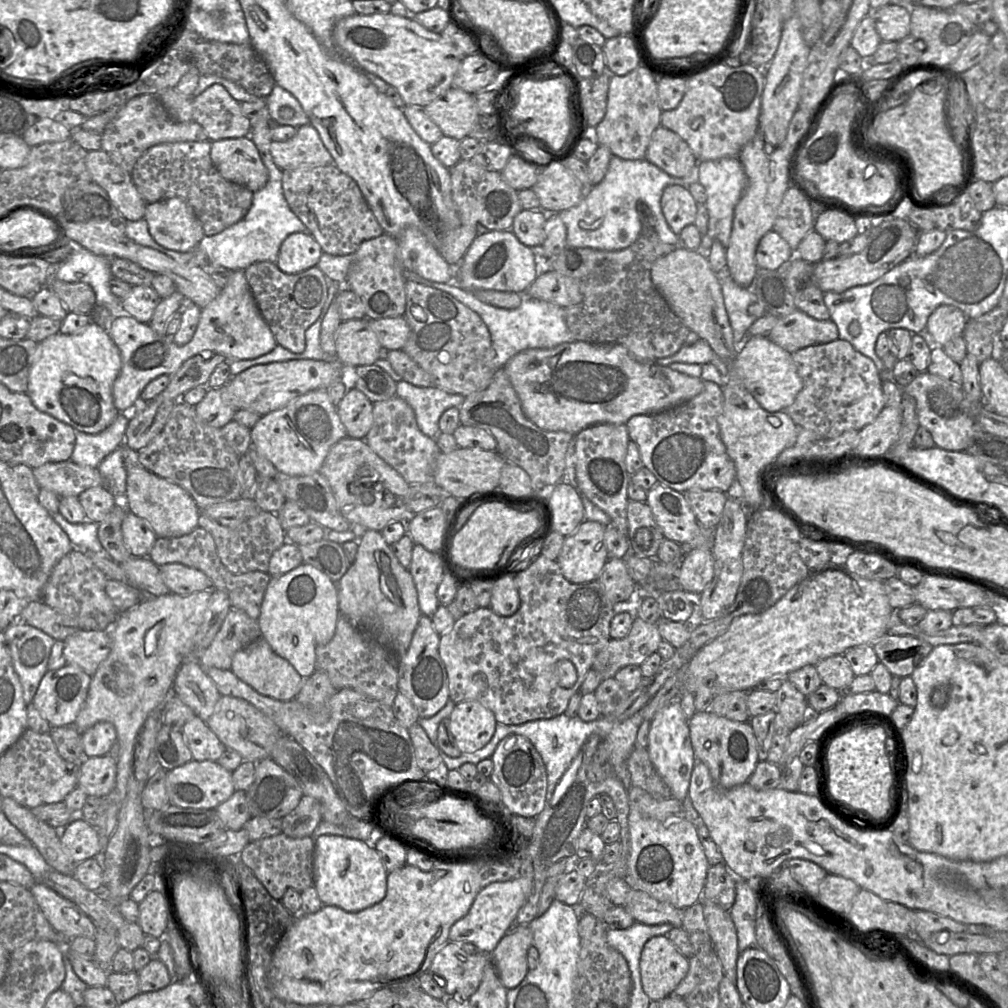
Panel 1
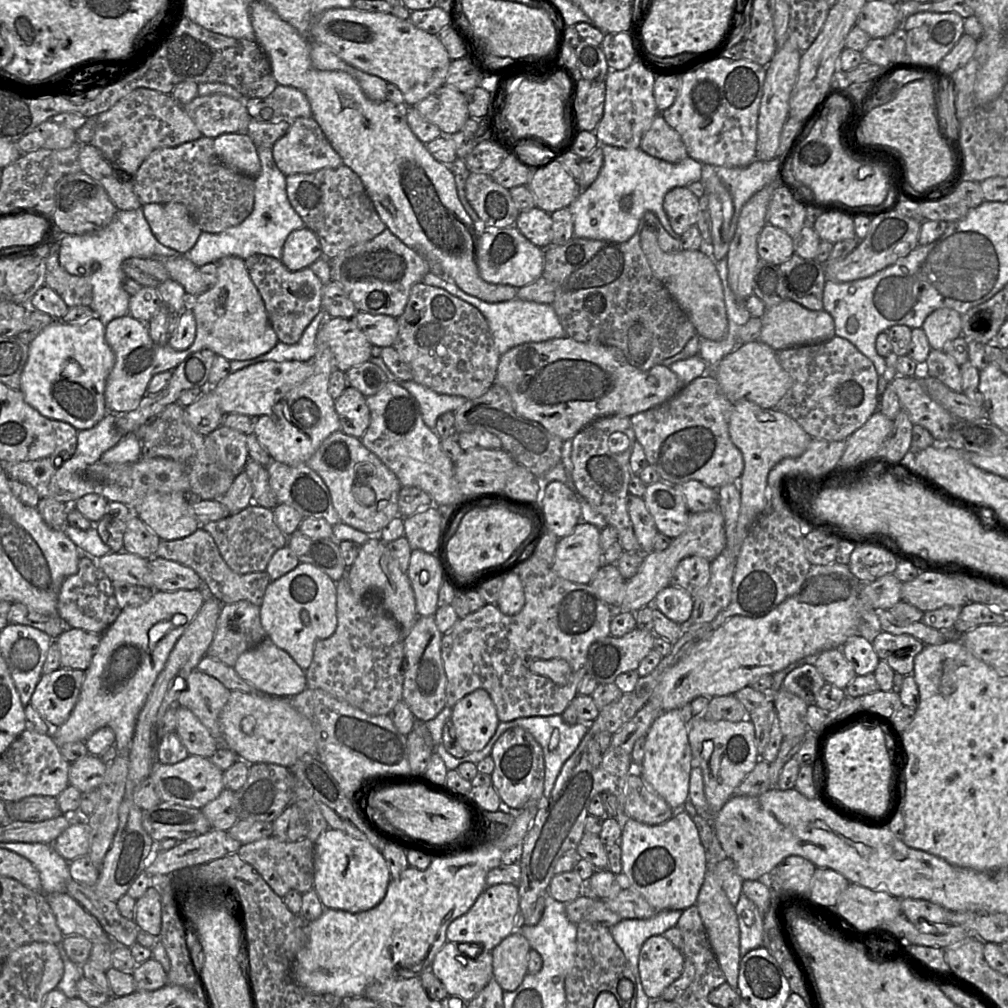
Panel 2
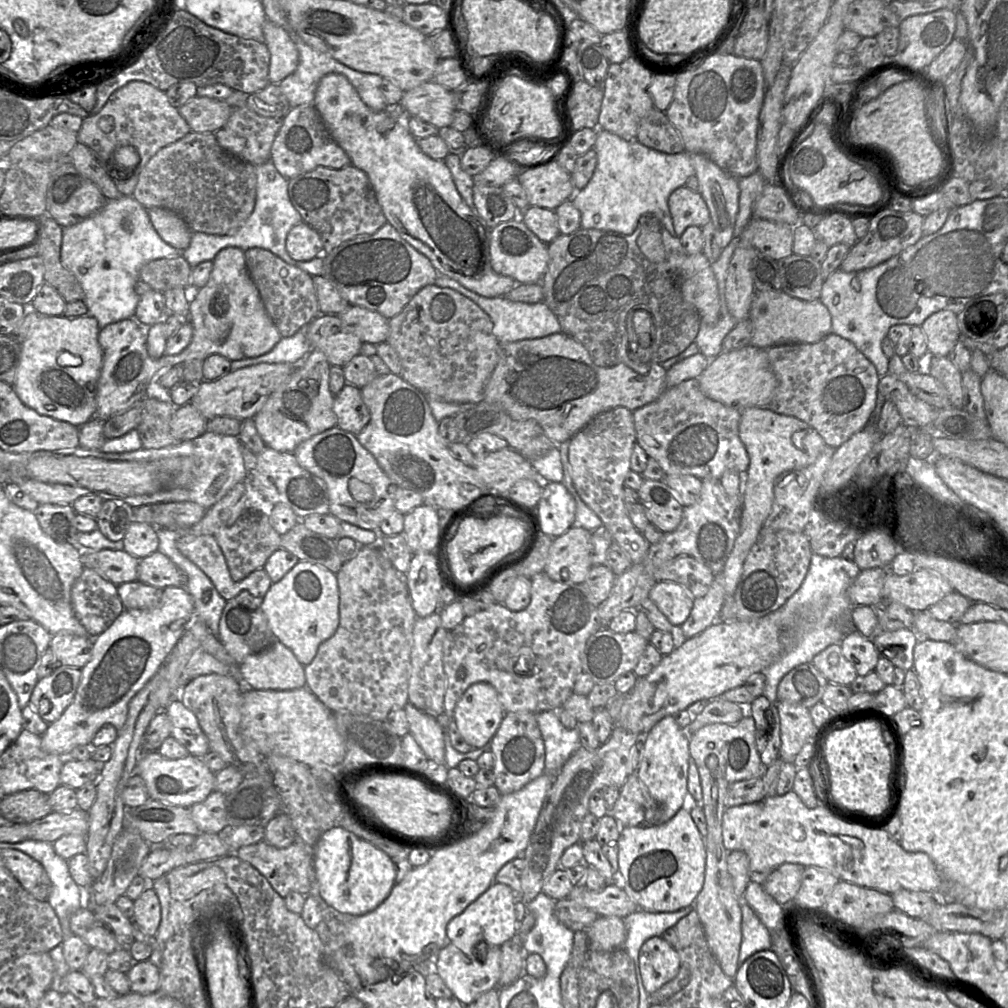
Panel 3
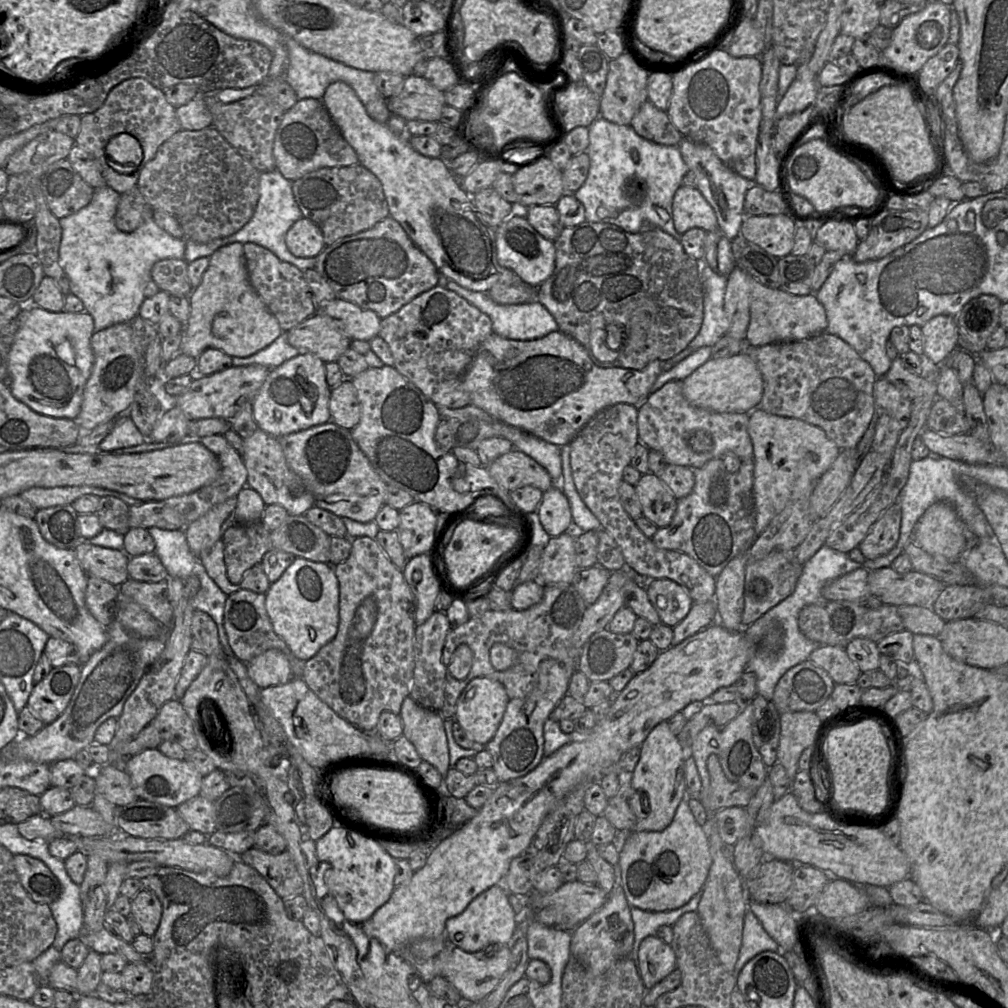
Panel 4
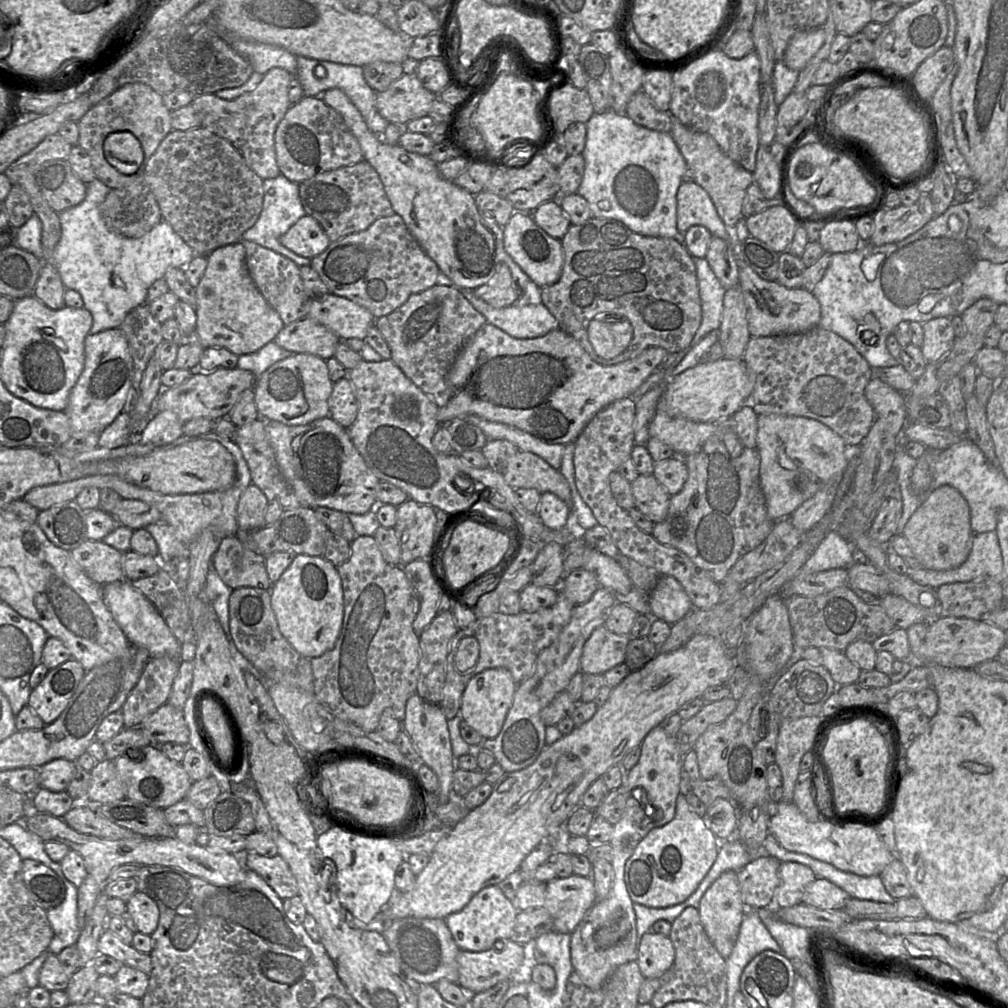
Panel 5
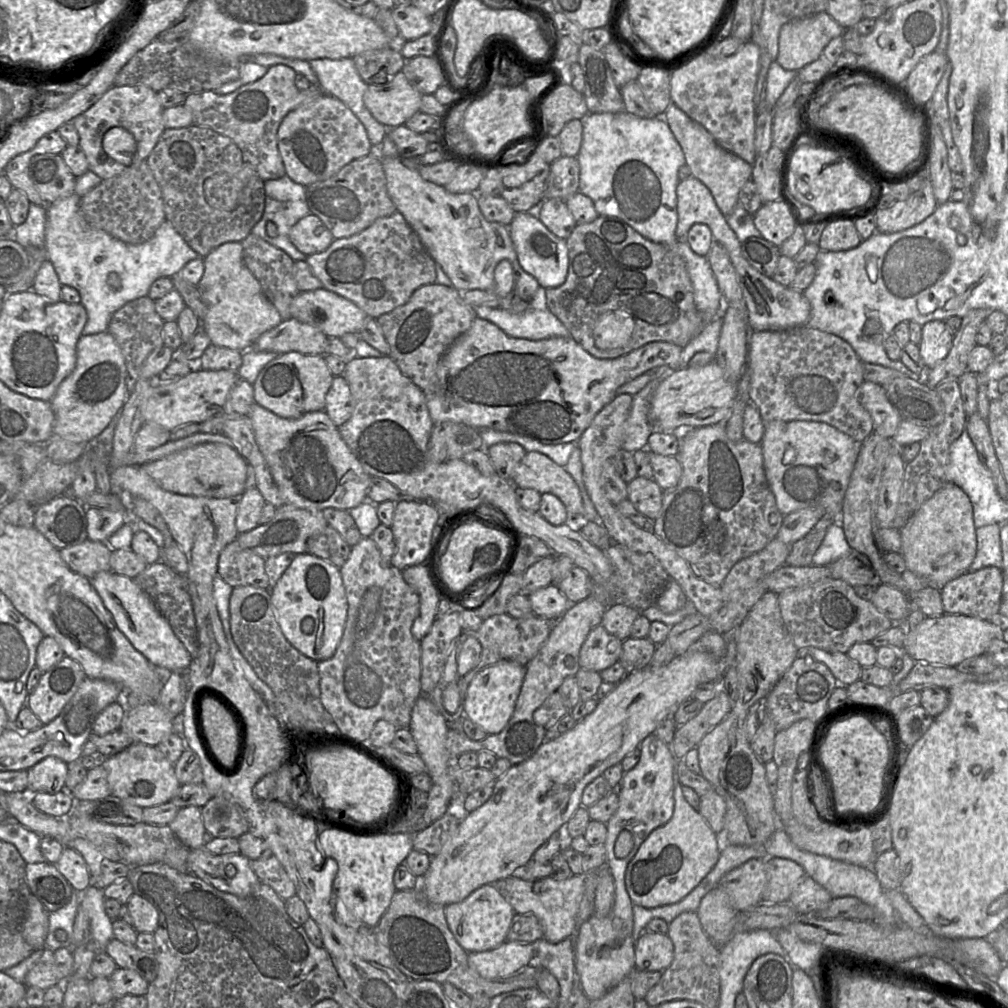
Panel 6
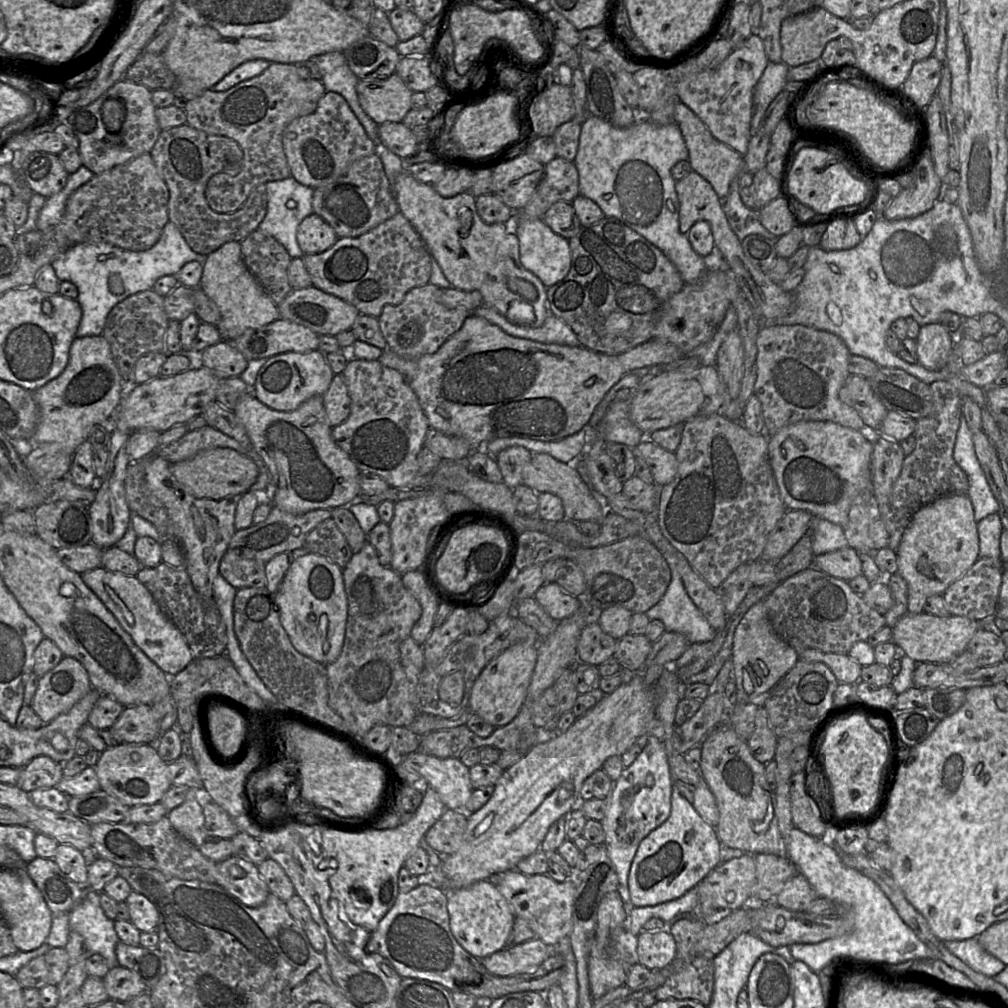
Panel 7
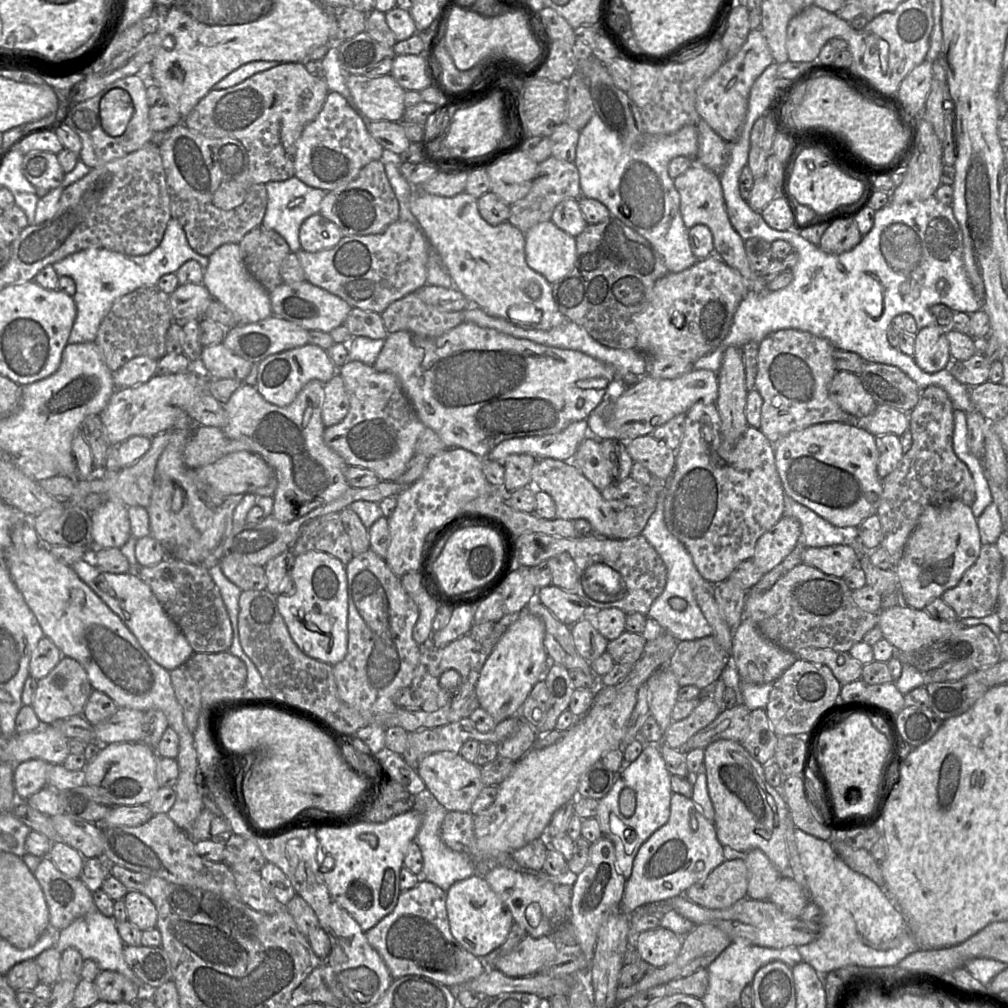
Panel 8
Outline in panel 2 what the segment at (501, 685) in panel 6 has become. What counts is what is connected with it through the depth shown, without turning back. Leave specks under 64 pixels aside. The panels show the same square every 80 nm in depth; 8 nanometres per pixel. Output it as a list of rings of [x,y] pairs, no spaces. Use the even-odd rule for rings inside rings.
[[[477,689],[458,701],[450,720],[459,744],[467,753],[482,750],[500,723],[496,707],[484,689]]]

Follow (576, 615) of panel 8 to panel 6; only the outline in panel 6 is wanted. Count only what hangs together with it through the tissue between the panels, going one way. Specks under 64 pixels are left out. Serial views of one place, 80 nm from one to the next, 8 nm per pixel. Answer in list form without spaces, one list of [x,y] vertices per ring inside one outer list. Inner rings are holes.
[[[557,584],[540,588],[528,598],[535,615],[552,621],[557,621],[571,604],[558,589]]]

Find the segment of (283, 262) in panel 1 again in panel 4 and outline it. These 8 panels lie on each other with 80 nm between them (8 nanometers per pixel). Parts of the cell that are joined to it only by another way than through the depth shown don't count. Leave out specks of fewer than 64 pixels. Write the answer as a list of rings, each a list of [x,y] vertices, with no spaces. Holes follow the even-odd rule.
[[[305,217],[289,228],[285,244],[289,252],[298,258],[315,258],[326,247],[320,228]]]

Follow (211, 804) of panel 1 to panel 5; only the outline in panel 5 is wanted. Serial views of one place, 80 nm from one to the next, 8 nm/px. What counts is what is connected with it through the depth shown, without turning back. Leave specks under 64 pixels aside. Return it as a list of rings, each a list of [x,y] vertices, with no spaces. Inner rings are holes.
[[[160,745],[132,748],[113,760],[118,777],[126,789],[126,798],[164,809],[186,798],[192,781],[181,762],[168,758]]]

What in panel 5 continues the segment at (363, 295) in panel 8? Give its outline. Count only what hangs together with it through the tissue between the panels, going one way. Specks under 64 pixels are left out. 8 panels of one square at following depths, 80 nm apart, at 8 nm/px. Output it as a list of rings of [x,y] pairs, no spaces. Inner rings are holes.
[[[396,213],[375,220],[366,230],[349,234],[311,259],[312,267],[328,287],[329,292],[344,297],[367,309],[376,319],[386,316],[401,307],[411,295],[437,285],[440,272],[437,264],[423,251]]]

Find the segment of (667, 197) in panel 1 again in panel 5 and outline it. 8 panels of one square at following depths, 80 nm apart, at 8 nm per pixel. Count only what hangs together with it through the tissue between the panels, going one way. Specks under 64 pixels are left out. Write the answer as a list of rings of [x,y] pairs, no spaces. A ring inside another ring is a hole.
[[[682,182],[677,191],[677,229],[680,233],[685,233],[691,226],[701,225],[707,228],[712,236],[716,236],[730,241],[730,227],[726,227],[719,217],[717,210],[709,194],[696,182]]]

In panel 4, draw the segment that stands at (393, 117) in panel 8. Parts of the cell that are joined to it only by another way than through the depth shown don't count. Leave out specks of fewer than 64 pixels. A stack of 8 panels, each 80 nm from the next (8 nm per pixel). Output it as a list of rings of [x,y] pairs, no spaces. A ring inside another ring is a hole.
[[[405,77],[399,93],[388,98],[387,106],[391,114],[406,121],[439,122],[442,109],[446,105],[444,92],[434,87],[424,77]]]

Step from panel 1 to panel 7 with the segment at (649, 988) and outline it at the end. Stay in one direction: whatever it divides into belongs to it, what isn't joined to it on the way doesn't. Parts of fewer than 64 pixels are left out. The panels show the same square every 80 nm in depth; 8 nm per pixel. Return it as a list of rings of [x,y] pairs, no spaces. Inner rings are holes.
[[[668,927],[660,930],[642,931],[636,937],[637,963],[650,970],[667,967],[676,957],[677,948]]]

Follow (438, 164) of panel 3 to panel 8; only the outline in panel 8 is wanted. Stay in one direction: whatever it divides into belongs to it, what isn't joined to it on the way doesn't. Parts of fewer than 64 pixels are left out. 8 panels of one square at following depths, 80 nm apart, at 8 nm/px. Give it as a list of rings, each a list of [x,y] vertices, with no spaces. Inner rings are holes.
[[[414,188],[410,195],[409,208],[430,247],[439,255],[444,269],[453,281],[453,286],[474,306],[523,329],[531,329],[534,323],[539,330],[549,330],[554,326],[554,316],[559,311],[553,299],[552,284],[527,265],[525,233],[508,221],[497,226],[488,224],[479,213],[477,199],[465,191],[453,197],[442,197]],[[529,282],[539,285],[541,295],[538,299],[531,299],[526,295],[524,290]]]

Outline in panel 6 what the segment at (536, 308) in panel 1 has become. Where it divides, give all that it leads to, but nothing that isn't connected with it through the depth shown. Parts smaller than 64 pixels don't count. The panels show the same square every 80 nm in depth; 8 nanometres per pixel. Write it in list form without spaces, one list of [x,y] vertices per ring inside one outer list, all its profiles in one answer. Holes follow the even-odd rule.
[[[479,306],[474,309],[477,317],[490,321],[502,329],[507,335],[514,338],[542,340],[551,337],[568,337],[569,331],[563,323],[553,315],[549,309],[527,309],[523,312],[513,312],[499,307]]]

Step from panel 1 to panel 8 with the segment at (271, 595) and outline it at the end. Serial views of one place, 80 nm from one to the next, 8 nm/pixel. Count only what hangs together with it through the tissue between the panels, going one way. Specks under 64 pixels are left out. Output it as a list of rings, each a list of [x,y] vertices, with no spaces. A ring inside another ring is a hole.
[[[308,551],[295,556],[288,580],[293,584],[292,590],[277,595],[277,606],[293,641],[307,656],[334,666],[345,658],[348,647],[348,581],[346,566],[338,558],[326,552]]]

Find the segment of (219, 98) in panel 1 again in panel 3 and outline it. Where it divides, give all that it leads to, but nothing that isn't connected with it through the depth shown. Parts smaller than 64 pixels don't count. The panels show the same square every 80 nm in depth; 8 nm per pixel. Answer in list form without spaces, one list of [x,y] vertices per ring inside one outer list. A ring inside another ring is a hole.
[[[195,96],[178,110],[192,132],[215,133],[225,127],[233,108],[224,100]]]

